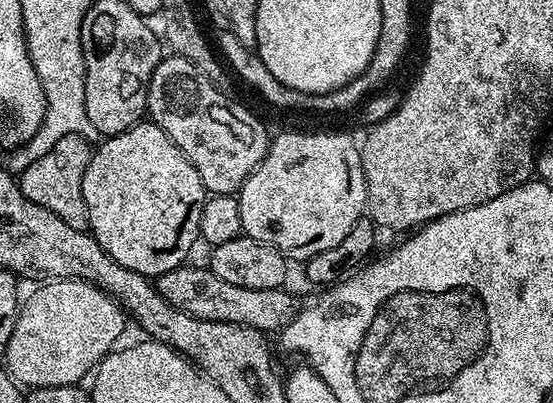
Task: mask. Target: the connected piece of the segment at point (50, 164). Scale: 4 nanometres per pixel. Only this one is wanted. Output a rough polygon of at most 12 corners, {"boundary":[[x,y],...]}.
{"boundary":[[58,137],[17,176],[28,201],[85,231],[91,140]]}

